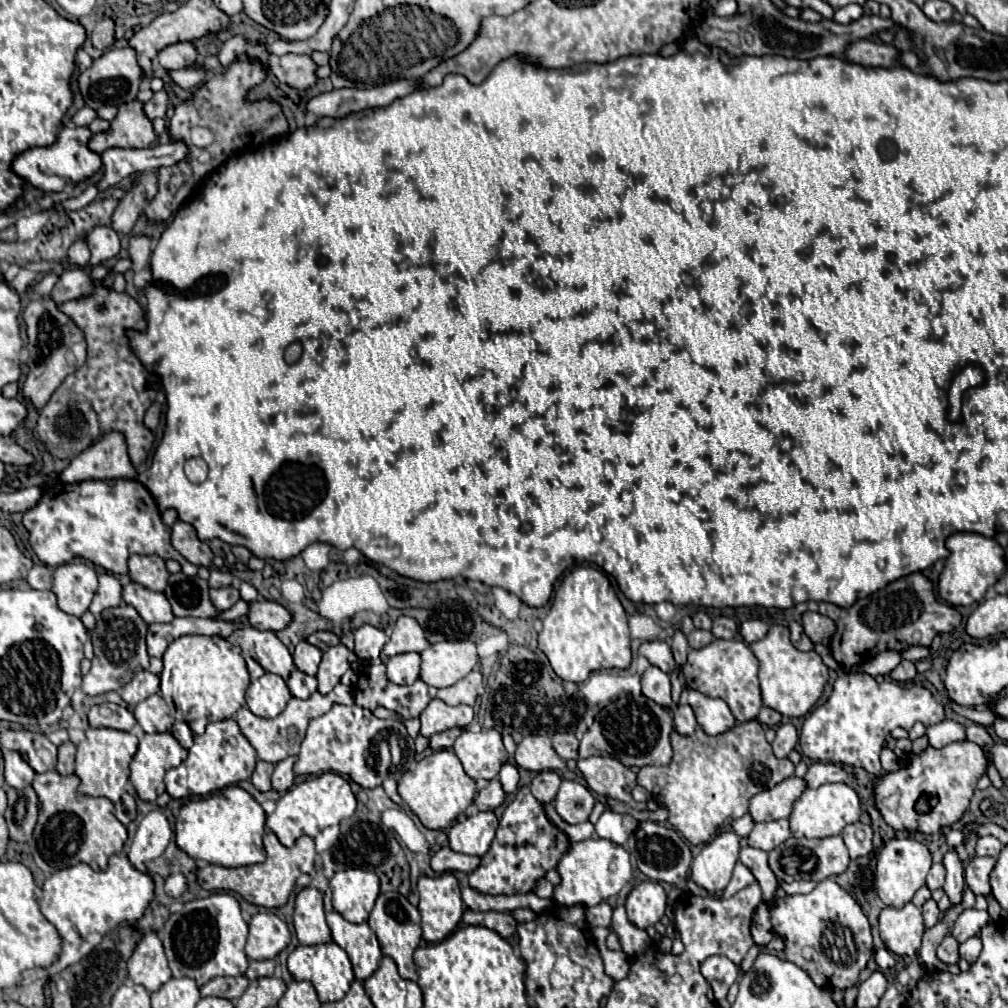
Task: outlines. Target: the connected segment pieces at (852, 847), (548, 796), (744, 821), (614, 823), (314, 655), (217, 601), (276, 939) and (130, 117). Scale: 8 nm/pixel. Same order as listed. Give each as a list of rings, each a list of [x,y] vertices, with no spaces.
[[[862,822],[848,824],[840,836],[844,840],[851,860],[869,855],[873,851],[873,830]]]
[[[540,772],[532,780],[532,794],[542,804],[550,804],[556,798],[562,778],[556,772]]]
[[[749,813],[732,822],[733,830],[741,837],[747,838],[754,827],[754,822]]]
[[[604,810],[596,824],[596,834],[616,844],[624,844],[636,832],[636,828],[638,820],[630,814],[616,814],[612,810]]]
[[[300,642],[296,646],[296,652],[292,654],[292,658],[294,658],[294,664],[300,672],[314,676],[318,672],[320,660],[322,660],[322,650],[308,644],[308,642]]]
[[[234,586],[216,588],[216,590],[210,590],[210,598],[218,610],[228,610],[240,600],[240,592]]]
[[[258,912],[250,920],[246,942],[248,960],[266,960],[278,956],[290,944],[288,924],[270,912]]]
[[[134,100],[118,106],[118,116],[108,132],[94,134],[88,148],[96,154],[108,148],[150,148],[158,140],[152,120],[144,112],[144,102]]]

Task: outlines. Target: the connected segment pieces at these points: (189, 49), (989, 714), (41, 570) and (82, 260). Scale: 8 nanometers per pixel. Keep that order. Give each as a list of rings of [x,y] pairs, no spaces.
[[[178,42],[178,44],[166,46],[158,54],[158,60],[166,70],[188,68],[188,66],[192,66],[196,62],[196,58],[198,58],[198,52],[196,52],[192,42]]]
[[[952,702],[952,710],[956,712],[956,714],[960,714],[960,716],[966,716],[968,720],[972,720],[972,722],[976,722],[976,724],[980,724],[980,726],[986,726],[986,728],[992,728],[992,724],[994,724],[994,712],[992,710],[976,710],[976,708],[962,708],[962,706],[956,706],[954,702]]]
[[[38,564],[28,572],[28,584],[34,590],[50,590],[52,588],[52,576],[54,576],[54,568],[52,566],[44,566]]]
[[[84,238],[76,240],[70,248],[68,248],[68,264],[74,264],[74,266],[86,266],[90,260],[90,248],[88,248],[88,242]]]

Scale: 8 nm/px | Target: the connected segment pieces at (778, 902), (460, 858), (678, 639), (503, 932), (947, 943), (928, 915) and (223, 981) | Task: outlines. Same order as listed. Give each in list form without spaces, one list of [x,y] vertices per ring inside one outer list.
[[[822,880],[810,894],[776,898],[770,908],[772,928],[786,944],[786,960],[806,970],[820,988],[846,990],[858,984],[860,972],[874,954],[870,924],[856,900],[834,880]]]
[[[440,848],[434,856],[432,856],[432,868],[436,872],[474,872],[480,864],[480,858],[478,856],[466,856],[466,854],[460,854],[460,852],[454,852],[452,848]]]
[[[676,630],[674,638],[672,638],[672,652],[674,652],[674,660],[676,660],[678,666],[684,664],[686,656],[688,656],[688,650],[690,650],[690,646],[688,646],[688,638],[684,636],[682,630]]]
[[[492,910],[476,912],[476,916],[472,916],[472,918],[476,918],[474,924],[478,922],[490,930],[496,930],[502,938],[508,938],[510,934],[514,934],[516,926],[518,926],[518,922],[514,920],[514,916],[510,912],[492,912]]]
[[[952,935],[946,936],[936,950],[938,958],[946,964],[956,964],[959,959],[959,943]]]
[[[928,900],[922,908],[922,916],[924,916],[924,926],[926,928],[932,928],[940,922],[940,910],[938,910],[938,904],[934,900]]]
[[[234,976],[234,978],[214,978],[208,984],[200,988],[202,996],[222,996],[228,1000],[236,1000],[244,994],[248,988],[248,978],[246,976]]]

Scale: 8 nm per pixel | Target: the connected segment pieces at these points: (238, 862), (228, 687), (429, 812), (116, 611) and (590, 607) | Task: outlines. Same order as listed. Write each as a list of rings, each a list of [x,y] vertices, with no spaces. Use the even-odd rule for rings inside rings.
[[[228,786],[228,788],[222,788],[218,794],[212,794],[206,798],[194,798],[180,808],[180,814],[176,818],[176,830],[174,830],[176,844],[190,858],[200,858],[200,860],[206,860],[210,864],[230,866],[230,868],[250,866],[250,864],[258,864],[266,858],[266,852],[262,846],[264,822],[266,822],[266,814],[264,814],[262,806],[244,788]]]
[[[182,636],[174,640],[162,657],[160,694],[172,698],[176,710],[182,712],[192,732],[201,735],[210,722],[232,718],[244,706],[244,692],[250,684],[242,654],[224,638]]]
[[[436,750],[424,756],[412,772],[406,772],[398,780],[398,794],[426,828],[440,830],[448,828],[456,820],[456,816],[460,816],[472,804],[476,794],[476,784],[464,772],[460,760],[452,750]]]
[[[120,604],[116,608],[104,610],[96,622],[96,628],[90,632],[94,656],[98,662],[92,662],[90,672],[84,676],[82,690],[90,696],[120,690],[124,684],[128,684],[128,680],[132,680],[138,670],[146,670],[150,660],[146,652],[146,634],[148,626],[144,624],[144,620],[140,620],[140,614],[132,606]]]
[[[576,566],[570,570],[554,592],[554,602],[542,620],[538,648],[548,656],[554,672],[566,682],[584,682],[590,672],[602,668],[628,668],[630,630],[626,612],[610,586],[606,574],[594,566]]]

